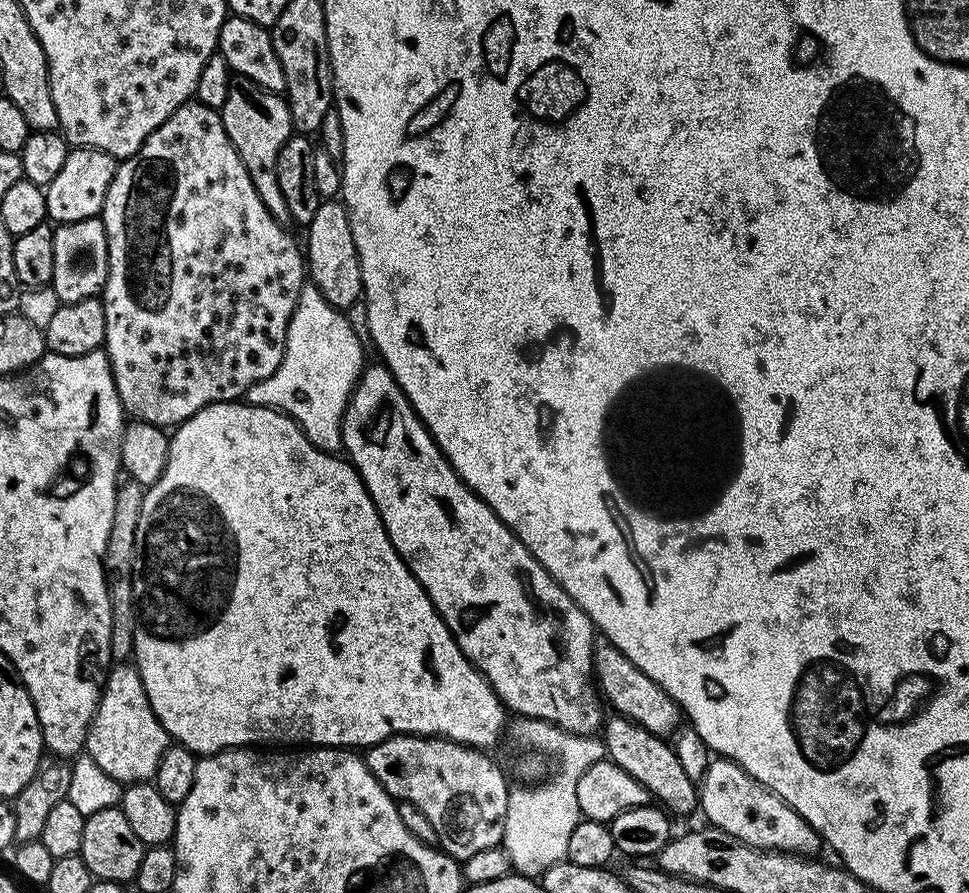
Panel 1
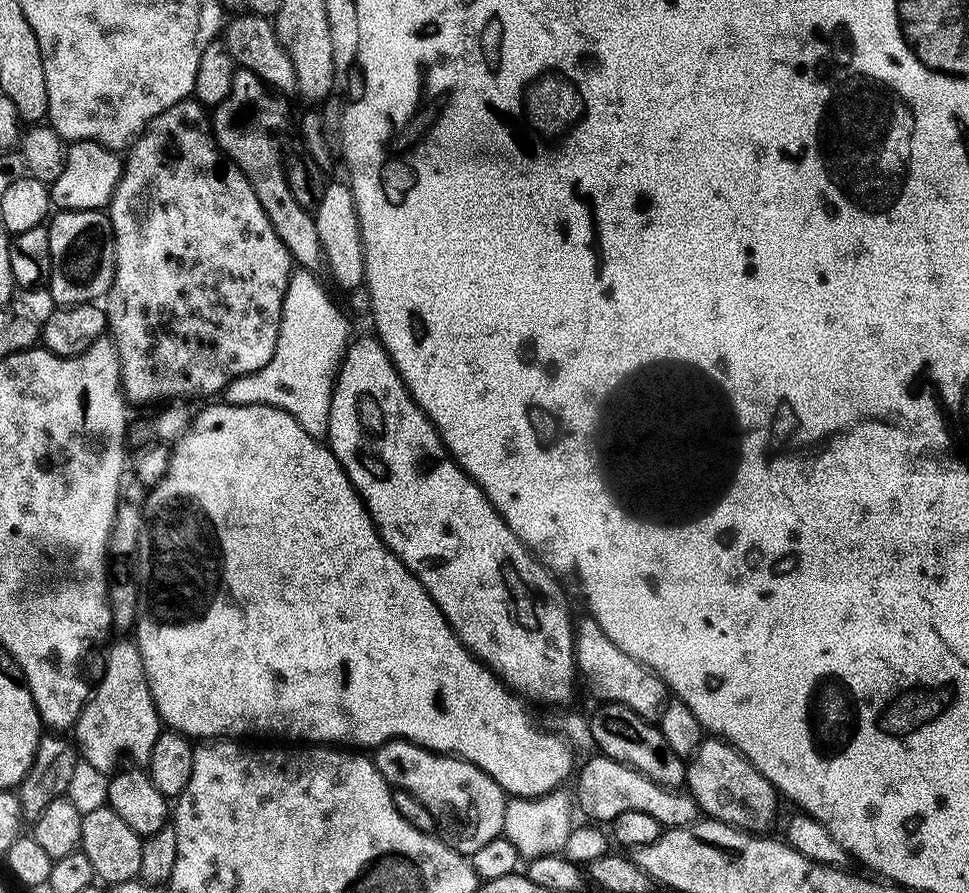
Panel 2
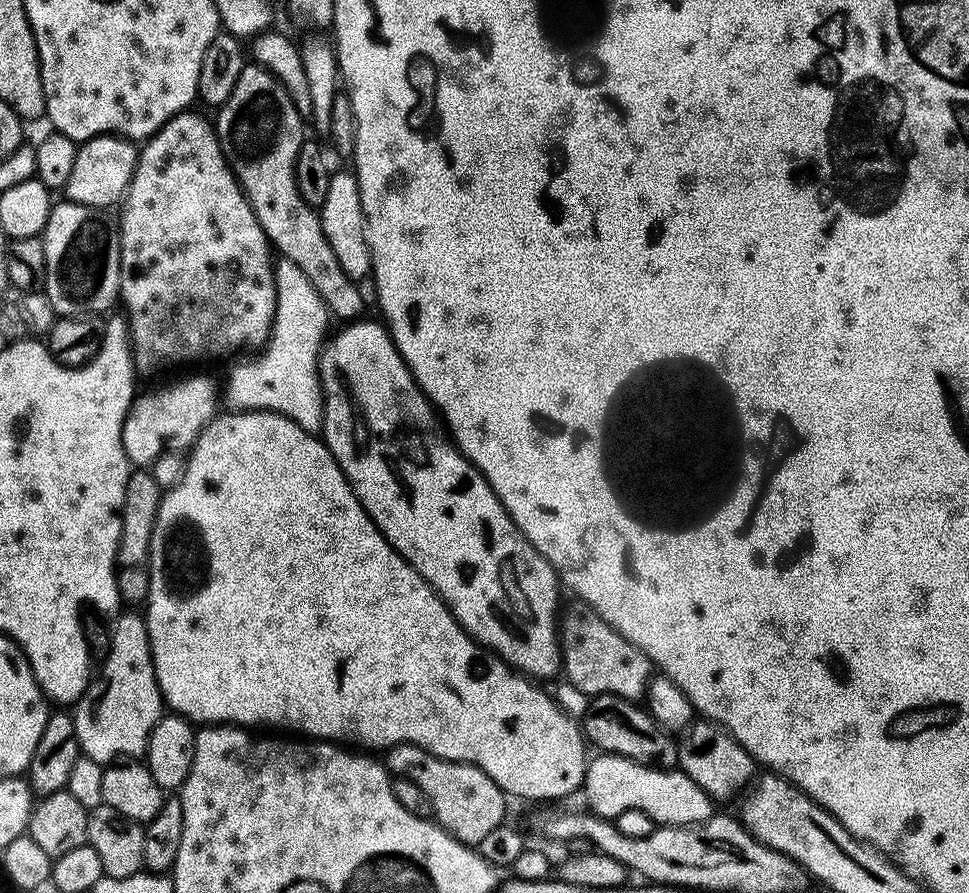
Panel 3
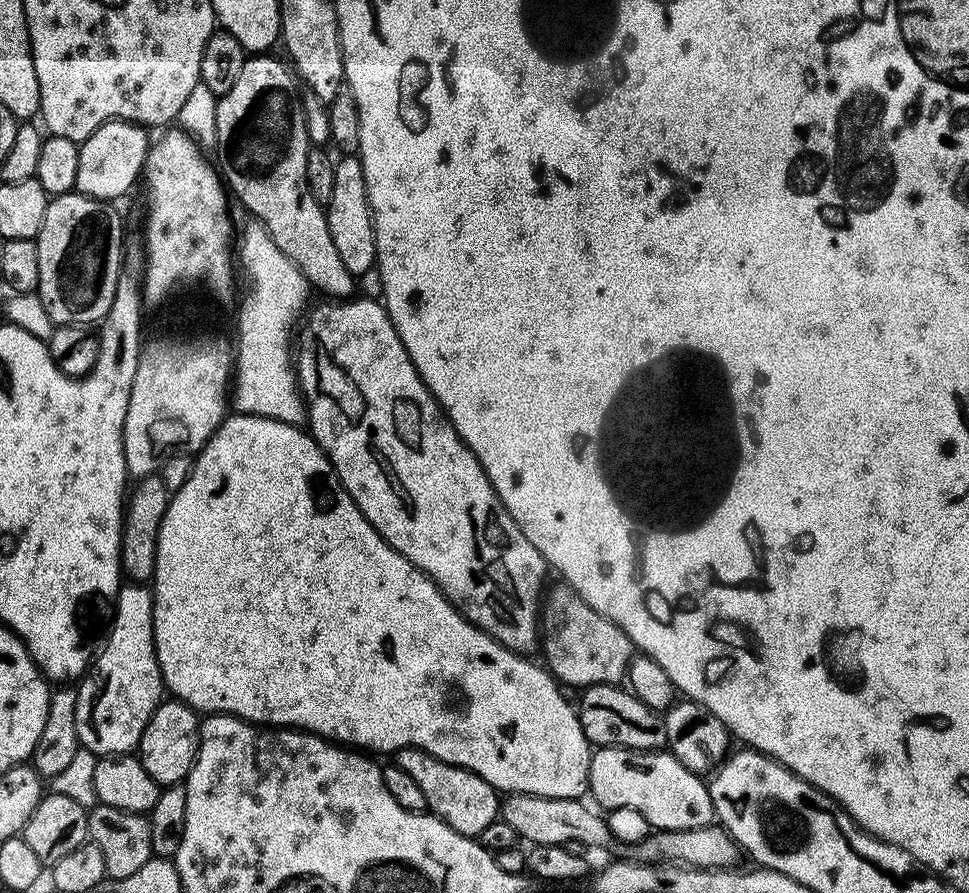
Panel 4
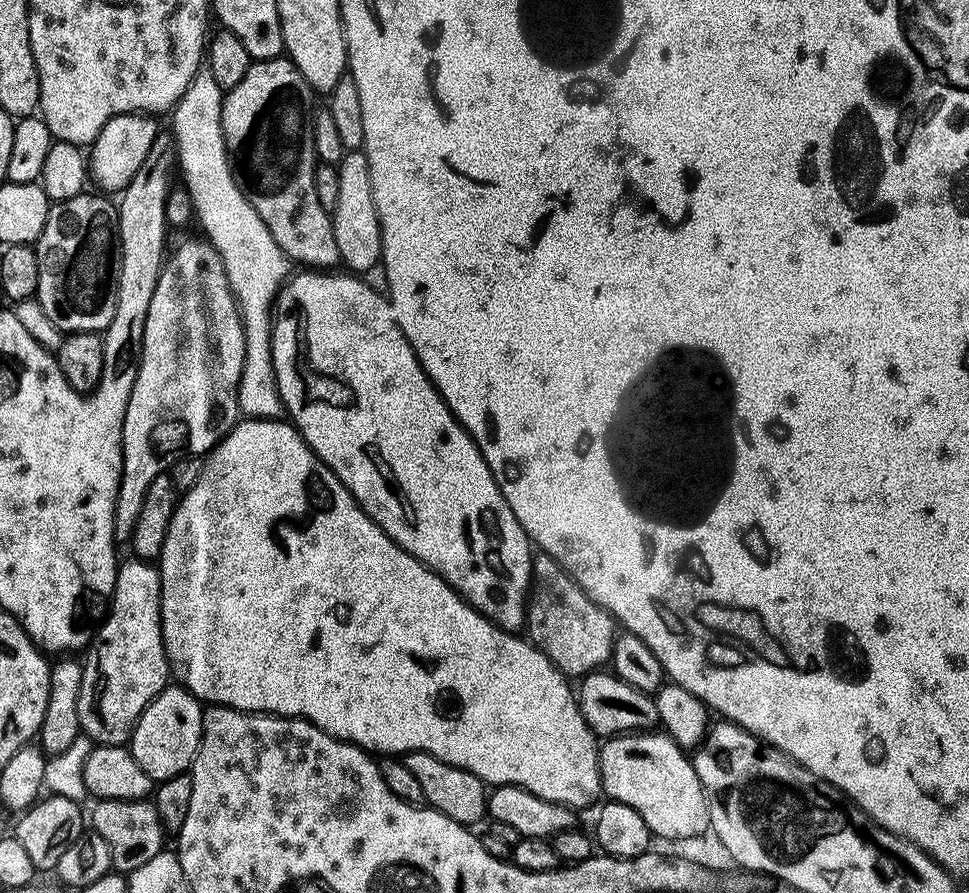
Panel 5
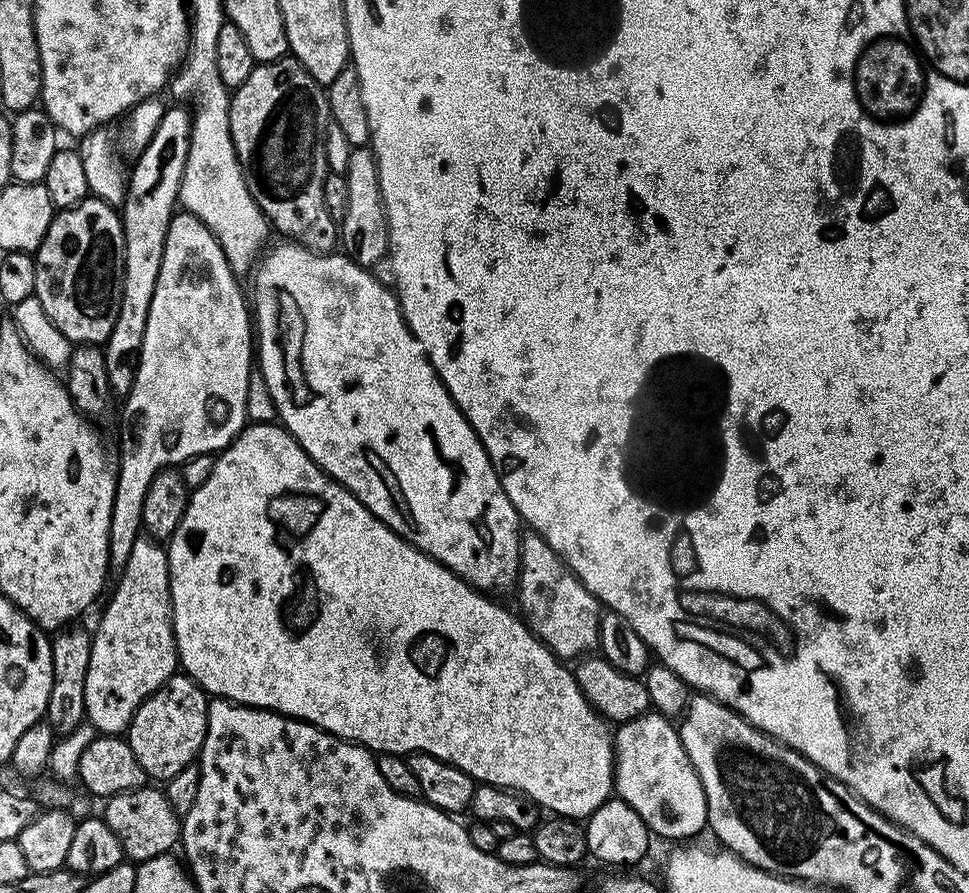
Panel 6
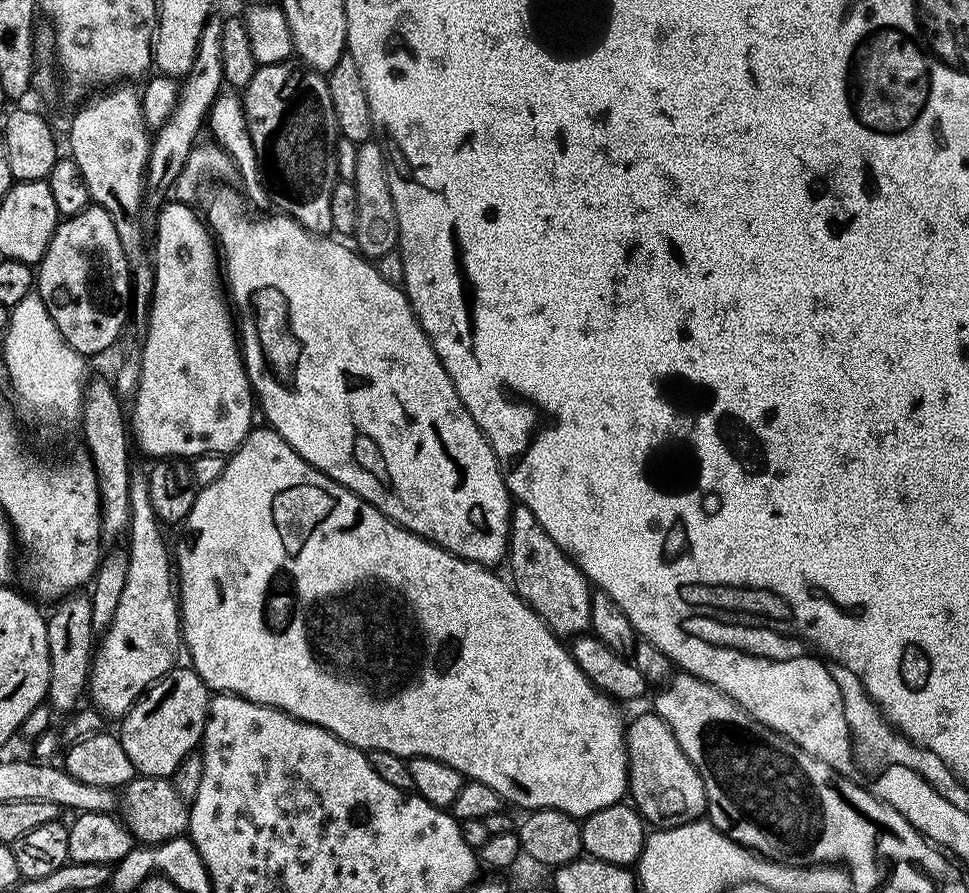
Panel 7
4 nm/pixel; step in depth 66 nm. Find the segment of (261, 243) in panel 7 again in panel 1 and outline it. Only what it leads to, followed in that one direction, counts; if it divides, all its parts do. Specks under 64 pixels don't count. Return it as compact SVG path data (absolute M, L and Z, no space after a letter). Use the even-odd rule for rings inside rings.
M376 362L376 365L365 367L361 371L360 379L356 381L356 389L348 399L348 408L344 411L344 422L340 426L340 438L343 451L350 461L356 473L360 476L360 481L366 486L382 522L386 526L386 534L394 546L394 550L402 558L402 562L407 564L409 570L414 574L414 578L426 590L430 602L435 606L436 612L446 622L450 634L458 642L462 654L490 682L496 697L503 702L505 709L517 717L529 716L535 720L545 720L551 724L557 724L562 730L573 732L579 736L591 736L599 733L602 728L602 715L600 716L600 704L602 708L602 697L594 683L594 673L592 670L592 654L594 651L594 625L592 619L577 606L572 599L562 590L562 586L547 570L526 550L519 538L509 530L482 502L478 494L471 492L463 482L460 475L450 466L450 462L442 454L442 450L434 442L434 438L428 433L428 427L420 421L414 406L406 398L406 394L398 386L396 379L390 374L390 370L385 368L383 363Z

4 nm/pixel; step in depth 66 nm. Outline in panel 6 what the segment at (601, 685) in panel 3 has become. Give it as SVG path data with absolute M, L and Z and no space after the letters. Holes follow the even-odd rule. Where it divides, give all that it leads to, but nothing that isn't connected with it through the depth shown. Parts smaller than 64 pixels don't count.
M528 530L520 537L520 574L514 588L520 591L518 612L524 623L561 661L575 661L599 645L600 601L537 532Z

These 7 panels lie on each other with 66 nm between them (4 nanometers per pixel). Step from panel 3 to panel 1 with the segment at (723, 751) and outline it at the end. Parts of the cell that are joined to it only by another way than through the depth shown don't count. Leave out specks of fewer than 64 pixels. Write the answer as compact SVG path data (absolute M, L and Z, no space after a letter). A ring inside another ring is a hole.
M715 757L698 784L698 806L711 827L758 850L784 851L801 856L814 856L824 843L818 833L780 796L750 778L733 760Z

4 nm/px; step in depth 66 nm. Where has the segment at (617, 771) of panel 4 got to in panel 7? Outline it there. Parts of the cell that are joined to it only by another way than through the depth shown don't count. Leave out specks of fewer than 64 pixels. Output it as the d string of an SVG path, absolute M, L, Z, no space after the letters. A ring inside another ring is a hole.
M655 714L638 717L627 725L626 743L630 796L645 821L653 820L660 828L677 828L701 819L706 808L704 783L664 719Z

